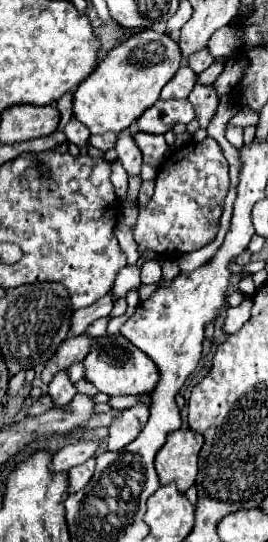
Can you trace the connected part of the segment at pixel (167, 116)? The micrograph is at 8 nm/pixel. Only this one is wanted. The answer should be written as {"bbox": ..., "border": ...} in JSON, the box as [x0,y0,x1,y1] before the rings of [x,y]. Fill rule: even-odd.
{"bbox":[137,100,195,134],"border":[[[159,100],[137,120],[137,128],[147,134],[165,134],[177,122],[189,124],[193,118],[195,112],[189,100]]]}

